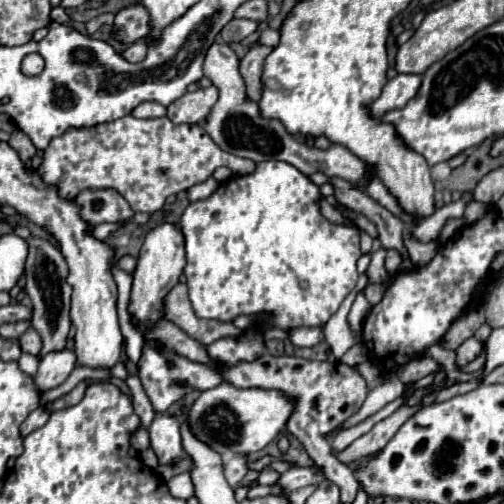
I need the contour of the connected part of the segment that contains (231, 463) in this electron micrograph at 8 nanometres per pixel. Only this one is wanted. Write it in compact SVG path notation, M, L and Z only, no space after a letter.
M232 456L232 458L224 464L226 482L228 482L232 488L236 488L236 486L242 482L242 478L246 476L246 472L248 472L246 462L248 462L246 456Z

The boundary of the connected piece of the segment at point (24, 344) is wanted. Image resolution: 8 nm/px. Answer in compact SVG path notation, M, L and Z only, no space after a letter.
M28 328L28 330L18 338L18 342L20 342L22 352L34 354L34 356L40 352L40 346L42 346L40 336L38 336L38 332L34 332L34 328Z

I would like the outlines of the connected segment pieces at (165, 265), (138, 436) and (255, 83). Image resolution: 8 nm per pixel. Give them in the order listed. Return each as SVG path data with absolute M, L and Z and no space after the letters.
M164 222L156 228L152 228L146 234L146 240L144 240L140 256L138 256L136 270L132 274L134 284L132 284L132 296L130 296L130 306L128 306L130 314L134 314L146 326L158 322L164 316L162 300L164 300L166 292L170 292L170 288L174 284L178 284L178 278L180 278L184 266L186 266L186 252L184 252L184 234L182 234L180 226Z
M140 428L138 432L134 432L132 436L132 448L136 448L138 452L144 452L150 448L150 440L148 440L148 430Z
M252 46L248 54L240 60L240 74L246 82L246 92L250 94L250 100L260 100L262 96L262 70L264 60L272 52L270 46Z

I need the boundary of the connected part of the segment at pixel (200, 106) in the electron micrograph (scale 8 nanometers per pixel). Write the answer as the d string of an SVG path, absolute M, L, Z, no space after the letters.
M214 86L200 88L196 92L186 92L168 108L168 118L174 124L200 124L210 108L218 100L218 90Z

